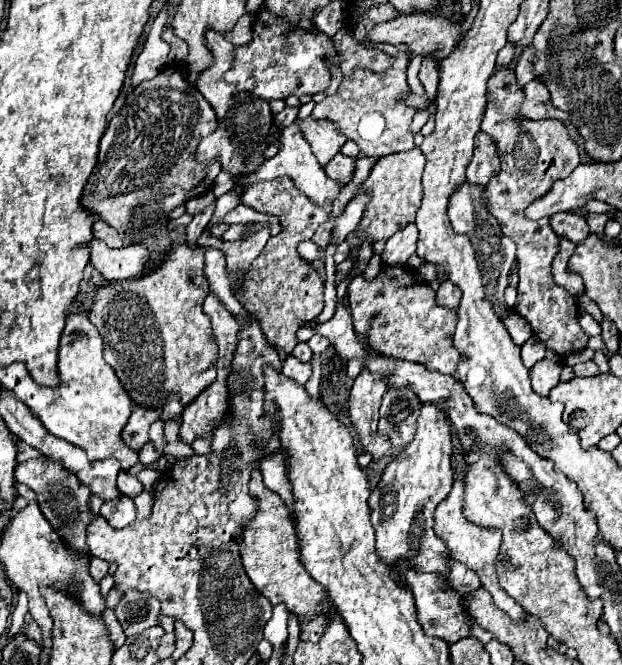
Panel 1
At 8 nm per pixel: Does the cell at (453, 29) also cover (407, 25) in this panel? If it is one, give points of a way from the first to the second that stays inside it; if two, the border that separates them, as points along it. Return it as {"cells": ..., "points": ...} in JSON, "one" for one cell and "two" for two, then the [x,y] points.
{"cells":"one","points":[[430,25]]}

